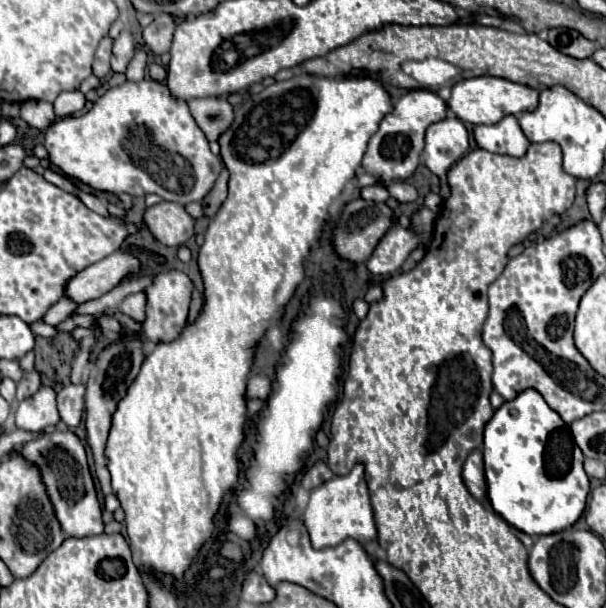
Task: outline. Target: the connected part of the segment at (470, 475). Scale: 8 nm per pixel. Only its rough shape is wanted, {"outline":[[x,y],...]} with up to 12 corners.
{"outline":[[472,450],[462,468],[468,492],[488,504],[482,452]]}

